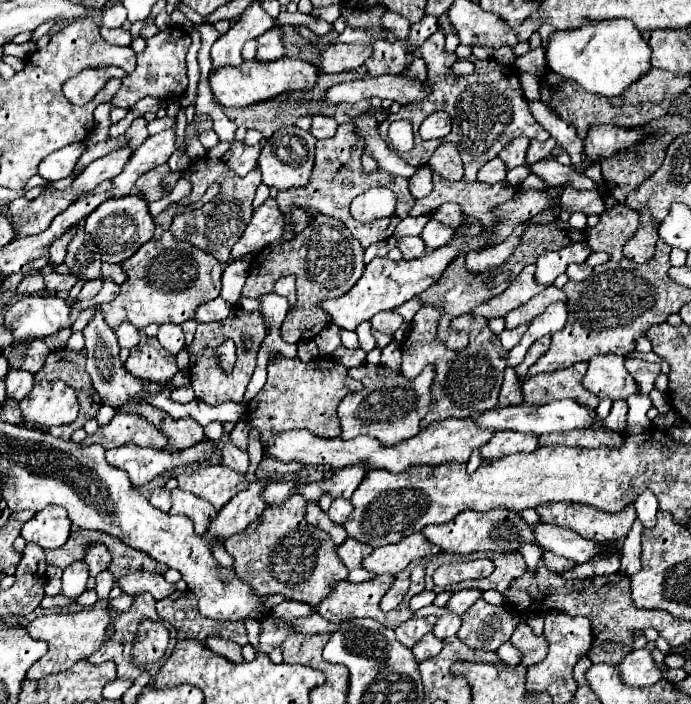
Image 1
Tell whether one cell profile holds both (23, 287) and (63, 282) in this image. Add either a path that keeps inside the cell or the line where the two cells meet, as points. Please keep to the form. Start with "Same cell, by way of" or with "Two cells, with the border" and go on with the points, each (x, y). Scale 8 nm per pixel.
Two cells, with the border (46, 271), (44, 280), (46, 283), (47, 292)

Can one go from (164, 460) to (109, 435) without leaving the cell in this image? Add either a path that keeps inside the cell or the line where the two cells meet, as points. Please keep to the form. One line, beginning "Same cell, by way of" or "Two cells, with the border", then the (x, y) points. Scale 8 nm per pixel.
Two cells, with the border (105, 450), (117, 448), (118, 446), (124, 446), (124, 444), (127, 443), (134, 443), (141, 447), (167, 449)

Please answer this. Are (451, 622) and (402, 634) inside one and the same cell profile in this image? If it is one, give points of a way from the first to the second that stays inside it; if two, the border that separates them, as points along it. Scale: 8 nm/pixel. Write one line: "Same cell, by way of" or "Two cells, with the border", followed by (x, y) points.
Two cells, with the border (414, 617), (426, 618), (428, 616), (433, 615), (436, 616), (437, 622), (432, 632)

